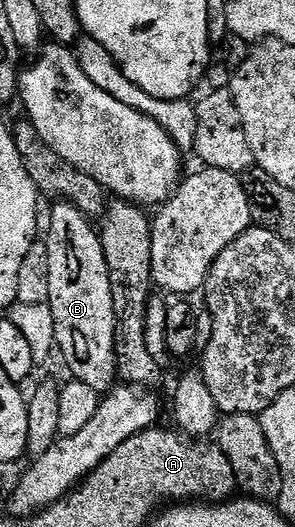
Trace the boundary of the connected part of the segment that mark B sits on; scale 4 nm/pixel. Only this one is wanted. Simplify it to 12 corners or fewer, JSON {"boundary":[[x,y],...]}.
{"boundary":[[58,200],[43,237],[49,306],[72,380],[117,376],[117,316],[101,234]]}

